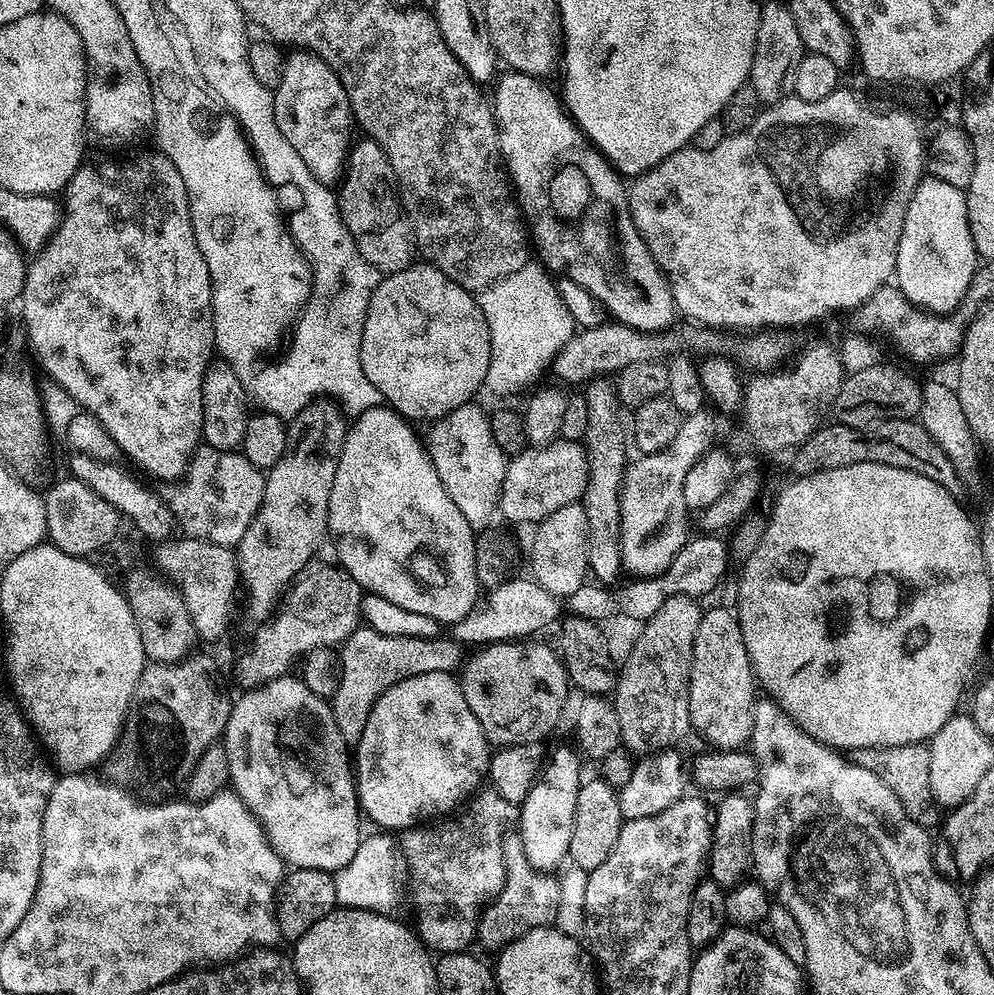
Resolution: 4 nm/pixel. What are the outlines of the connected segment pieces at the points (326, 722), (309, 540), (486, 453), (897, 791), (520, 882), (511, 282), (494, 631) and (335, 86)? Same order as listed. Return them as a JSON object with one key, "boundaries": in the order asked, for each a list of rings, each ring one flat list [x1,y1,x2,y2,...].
{"boundaries":[[[292,674,267,681,256,688,241,691,240,694,240,697,238,695,235,697,232,705,232,713,226,722,222,737,222,743,226,750,226,758,230,758,231,791,240,796,245,806,256,815,256,820,263,826,264,833,267,834,268,840,272,843,272,849,278,853,285,865,291,866,293,869,308,868,311,871,336,873,342,866,346,866,346,862,350,862,350,858,354,858,354,854,358,850,362,839,362,831,360,832,362,813,360,811,360,801,356,795,354,768,350,763,349,753,348,756,344,753,346,745,342,734,336,729,336,723,332,720,331,703,322,699,318,694,314,694,314,690,310,690,310,686,306,686,303,680]],[[328,398,313,400,287,425,286,450,275,466,267,469,258,514,254,514,250,526,246,526,246,534,242,534,235,549,236,562,240,565,240,584,243,595,244,592,248,595,250,611,268,612,276,603,279,605,297,574,317,559,316,551,323,546,324,536,329,535,330,486,334,486,334,470,338,470,338,458,342,454,342,442,348,433,348,425,349,421,340,405]],[[469,402,435,421,426,435,428,457,434,462,434,470,438,470,438,478,442,478,442,486,446,486,446,494,476,530,483,529,487,520,497,515,500,487,509,462,498,442,494,442,488,418,487,411,483,412,476,402]],[[927,743,889,748,849,748,846,759,849,764,862,766,862,770,870,770,874,778,886,782,886,786,894,790,894,798,902,802,902,810,906,810,918,826,932,830,941,823,942,809,930,790,930,750]],[[510,834,505,837,502,858,506,866,504,885,495,900,485,908,480,916,478,944,491,954,499,953,507,944,512,944,522,934,535,928,551,928,558,918,559,879,547,872,539,872,526,856,519,835]],[[529,262,522,266,522,270,514,270,514,274,494,281,479,293,478,299,486,326,490,326,490,370,486,370,484,383,487,391,497,392,500,396,512,396,522,391,527,384,535,385,535,380,551,369,552,361,562,346,566,346,566,342,570,342,577,331,574,318,570,318,570,310,566,310,562,302,562,294,558,294,553,273,539,262]],[[517,576,514,579,491,589,480,601,477,601,466,618,453,625,452,633,457,643,474,644,476,648,489,643,505,643,524,640,536,632,542,631,559,619,561,601,550,594,536,580]],[[292,50,287,53,282,70,282,82,273,91,274,119,282,130,282,135,294,146,302,162,306,162,306,170,318,178,318,182,332,186,344,176,350,149,354,143,354,121,350,98,346,98,346,90,338,78,338,74,322,58,312,52]]]}

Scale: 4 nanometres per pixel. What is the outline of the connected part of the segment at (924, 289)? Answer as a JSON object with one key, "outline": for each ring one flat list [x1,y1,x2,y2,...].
{"outline":[[925,175,906,206,896,251,895,287,918,308,950,314,969,295,978,271,978,253,968,225,965,189]]}

